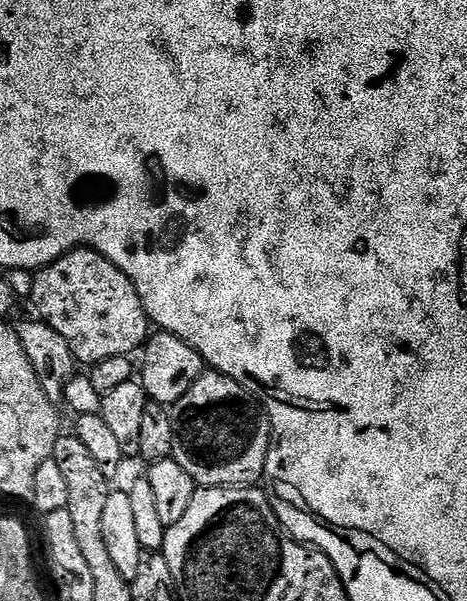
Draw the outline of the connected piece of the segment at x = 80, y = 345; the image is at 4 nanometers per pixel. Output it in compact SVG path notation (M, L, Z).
M78 247L35 272L30 299L36 302L35 314L66 340L80 365L106 361L106 357L131 356L150 338L150 320L138 289L118 265L90 247Z

